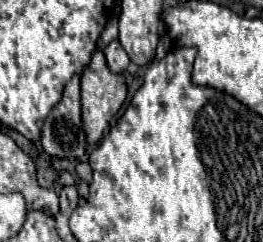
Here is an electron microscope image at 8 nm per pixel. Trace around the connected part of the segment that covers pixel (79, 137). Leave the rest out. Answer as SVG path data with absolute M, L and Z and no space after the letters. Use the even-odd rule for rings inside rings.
M80 76L64 88L60 104L50 112L42 128L42 146L56 158L82 158L88 144L80 120Z

